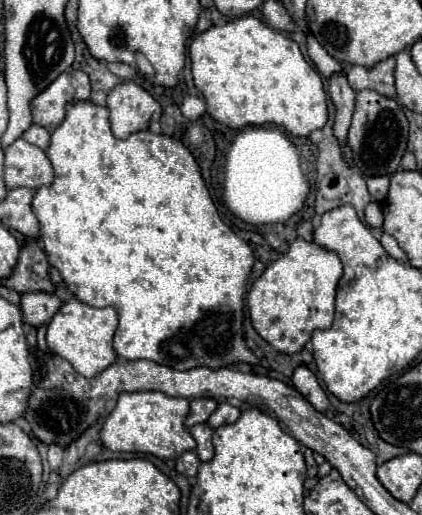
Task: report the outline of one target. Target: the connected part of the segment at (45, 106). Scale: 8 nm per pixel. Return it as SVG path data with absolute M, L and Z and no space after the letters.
M64 71L32 101L32 121L54 131L66 117L66 103L90 97L90 79L84 71Z

